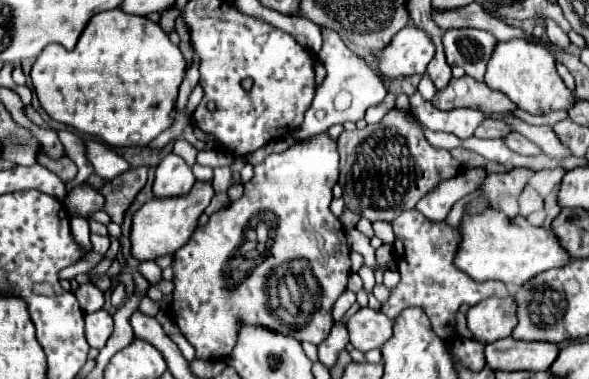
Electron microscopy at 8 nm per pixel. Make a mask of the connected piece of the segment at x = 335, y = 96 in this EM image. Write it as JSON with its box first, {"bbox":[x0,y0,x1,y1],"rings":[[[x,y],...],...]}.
{"bbox":[295,27,387,139],"rings":[[[321,27],[321,35],[323,35],[323,47],[317,57],[327,69],[327,77],[315,91],[315,99],[305,113],[305,121],[295,133],[297,139],[307,139],[307,137],[319,135],[337,123],[345,123],[345,121],[357,123],[363,119],[363,115],[369,107],[381,103],[387,95],[387,87],[381,83],[381,79],[375,75],[375,71],[369,69],[361,57],[357,57],[353,51],[349,51],[345,47],[345,43],[337,35],[337,31],[329,31],[327,27]]]}

